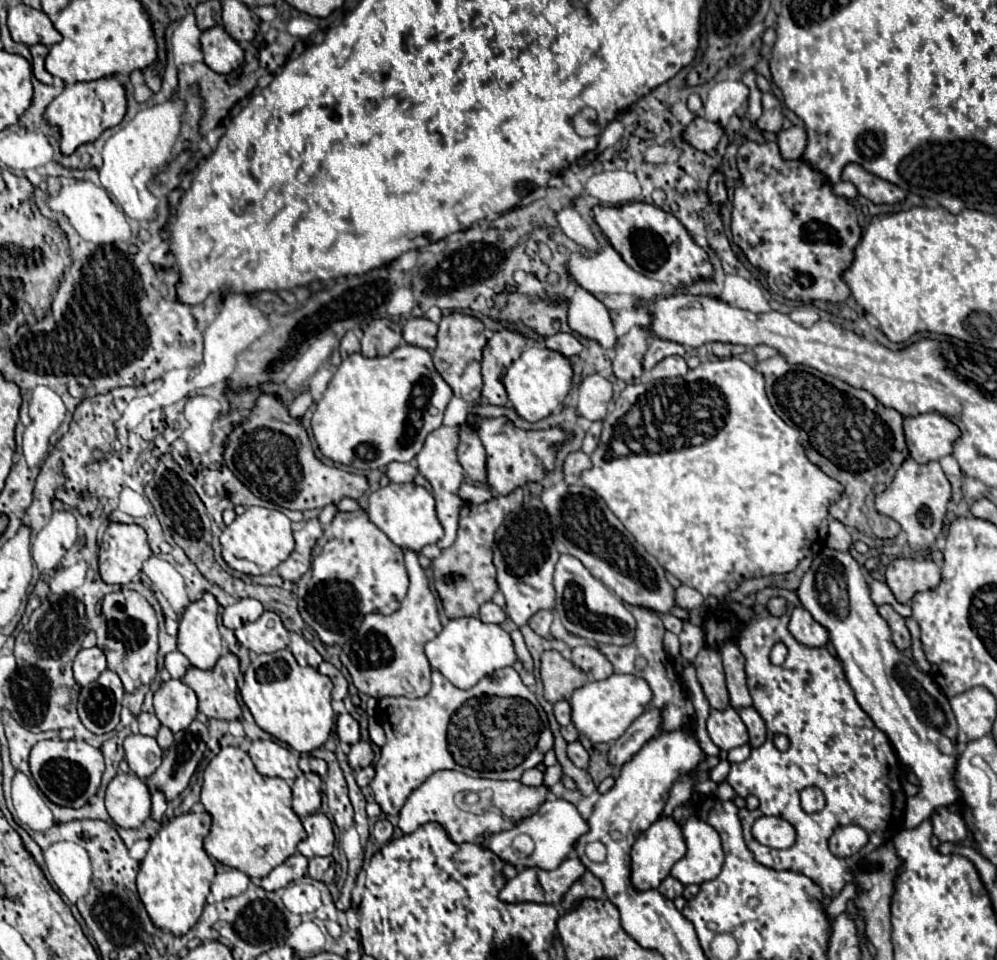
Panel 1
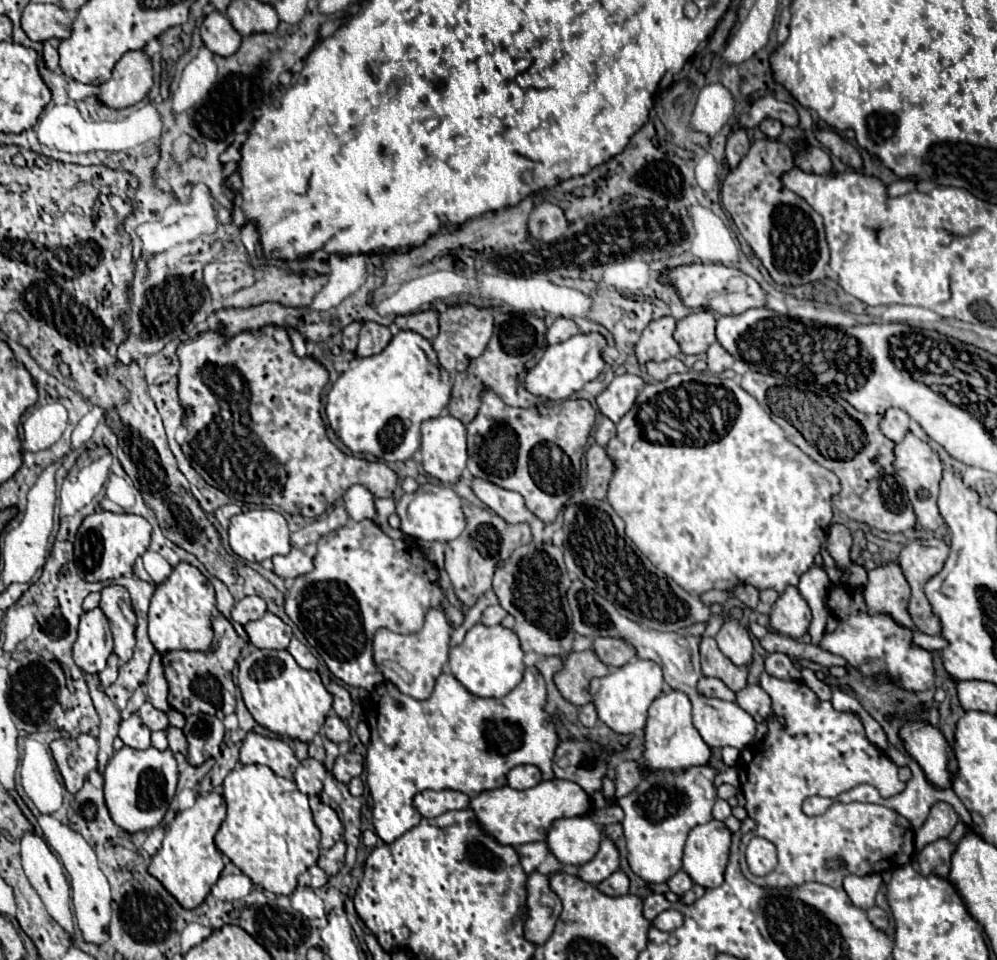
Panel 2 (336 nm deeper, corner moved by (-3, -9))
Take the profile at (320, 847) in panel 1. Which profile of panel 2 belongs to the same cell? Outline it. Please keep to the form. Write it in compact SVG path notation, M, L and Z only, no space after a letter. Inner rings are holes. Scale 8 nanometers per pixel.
M320 802L320 804L314 808L314 822L316 822L316 826L318 826L320 832L322 832L322 842L320 842L320 846L322 846L324 850L332 848L332 846L342 838L342 822L338 820L338 814L336 814L330 806L326 806L326 804Z

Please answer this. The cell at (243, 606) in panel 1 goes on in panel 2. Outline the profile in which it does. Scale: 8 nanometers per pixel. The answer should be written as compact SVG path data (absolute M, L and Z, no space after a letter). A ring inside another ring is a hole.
M246 596L240 602L236 602L232 610L232 620L244 626L252 620L260 620L264 614L266 614L266 602L258 596Z

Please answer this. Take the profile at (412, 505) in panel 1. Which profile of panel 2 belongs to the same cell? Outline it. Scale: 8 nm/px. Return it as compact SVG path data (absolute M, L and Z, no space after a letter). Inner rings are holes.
M424 484L412 494L404 494L396 502L396 514L400 516L400 530L412 538L428 540L428 542L450 542L458 538L466 526L462 500L456 496L452 488L440 488L434 484Z

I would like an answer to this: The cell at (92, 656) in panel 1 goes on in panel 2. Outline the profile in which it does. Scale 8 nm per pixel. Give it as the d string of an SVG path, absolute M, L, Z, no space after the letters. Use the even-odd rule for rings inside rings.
M90 610L82 616L74 644L74 662L86 674L100 674L112 654L112 632L102 610Z

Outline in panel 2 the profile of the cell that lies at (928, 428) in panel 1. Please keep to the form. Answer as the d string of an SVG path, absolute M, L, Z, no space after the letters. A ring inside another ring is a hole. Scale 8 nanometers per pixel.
M890 408L890 412L886 412L884 420L882 420L882 432L894 444L900 444L904 440L904 434L910 432L910 416L902 410Z

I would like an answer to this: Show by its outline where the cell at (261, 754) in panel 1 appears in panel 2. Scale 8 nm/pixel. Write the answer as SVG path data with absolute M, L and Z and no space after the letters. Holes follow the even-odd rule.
M250 732L240 748L242 764L264 764L274 774L282 778L292 778L300 760L294 756L292 748L280 738L266 738Z

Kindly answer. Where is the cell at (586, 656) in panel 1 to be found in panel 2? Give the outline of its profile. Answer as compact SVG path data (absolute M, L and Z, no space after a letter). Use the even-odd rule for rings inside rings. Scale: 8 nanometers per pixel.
M598 638L594 640L594 652L606 666L612 668L624 666L626 662L630 662L630 658L634 658L634 650L628 644L622 644L622 640Z

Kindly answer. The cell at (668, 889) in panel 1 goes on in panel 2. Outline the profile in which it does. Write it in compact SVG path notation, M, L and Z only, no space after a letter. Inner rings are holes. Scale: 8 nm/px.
M680 870L678 874L674 874L670 880L668 880L668 888L674 892L674 894L678 894L678 896L682 896L684 892L688 892L690 888L692 888L692 880L690 880L690 876L684 872L684 870Z

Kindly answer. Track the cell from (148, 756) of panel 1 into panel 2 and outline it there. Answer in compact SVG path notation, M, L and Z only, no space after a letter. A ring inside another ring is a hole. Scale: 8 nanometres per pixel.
M132 714L130 718L122 720L120 724L120 740L134 748L134 750L146 750L152 746L152 740L150 740L150 730L142 724L140 716L138 714Z

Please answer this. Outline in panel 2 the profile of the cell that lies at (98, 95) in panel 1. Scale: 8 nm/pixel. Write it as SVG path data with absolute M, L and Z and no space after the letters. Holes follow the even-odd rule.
M142 50L126 52L114 66L110 80L100 84L98 100L112 108L122 110L146 98L152 86L152 64Z

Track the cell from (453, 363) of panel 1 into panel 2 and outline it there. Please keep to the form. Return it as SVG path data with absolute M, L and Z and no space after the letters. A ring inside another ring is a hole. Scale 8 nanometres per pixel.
M470 304L466 306L456 306L456 308L446 308L440 312L440 334L432 340L432 346L438 354L438 362L444 370L450 374L466 372L470 360L474 356L480 356L486 348L486 344L492 338L492 328L494 328L494 318L492 310L478 310Z

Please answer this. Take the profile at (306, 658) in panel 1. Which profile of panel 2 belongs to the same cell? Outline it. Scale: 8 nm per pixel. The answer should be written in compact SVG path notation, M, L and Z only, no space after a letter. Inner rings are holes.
M292 638L290 646L288 646L288 652L294 656L294 660L304 668L304 670L318 670L318 660L310 654L310 650L298 642L296 638Z

